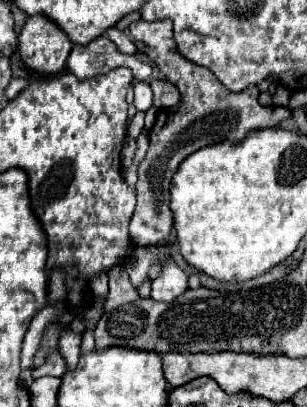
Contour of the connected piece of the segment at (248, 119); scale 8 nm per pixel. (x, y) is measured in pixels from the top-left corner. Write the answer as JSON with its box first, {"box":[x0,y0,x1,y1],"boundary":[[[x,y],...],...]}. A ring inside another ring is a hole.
{"box":[129,20,291,248],"boundary":[[[171,20],[161,22],[131,22],[129,32],[133,40],[145,44],[145,54],[159,66],[159,70],[173,82],[181,92],[181,104],[175,108],[159,110],[157,120],[149,132],[149,152],[139,164],[137,180],[137,206],[129,222],[129,238],[133,248],[149,248],[151,244],[165,242],[173,232],[173,212],[169,208],[171,200],[171,178],[179,164],[195,150],[219,142],[239,142],[251,130],[273,128],[285,120],[291,112],[281,106],[261,106],[259,90],[247,88],[243,92],[231,92],[225,88],[217,76],[199,64],[189,62],[177,50]]]}

